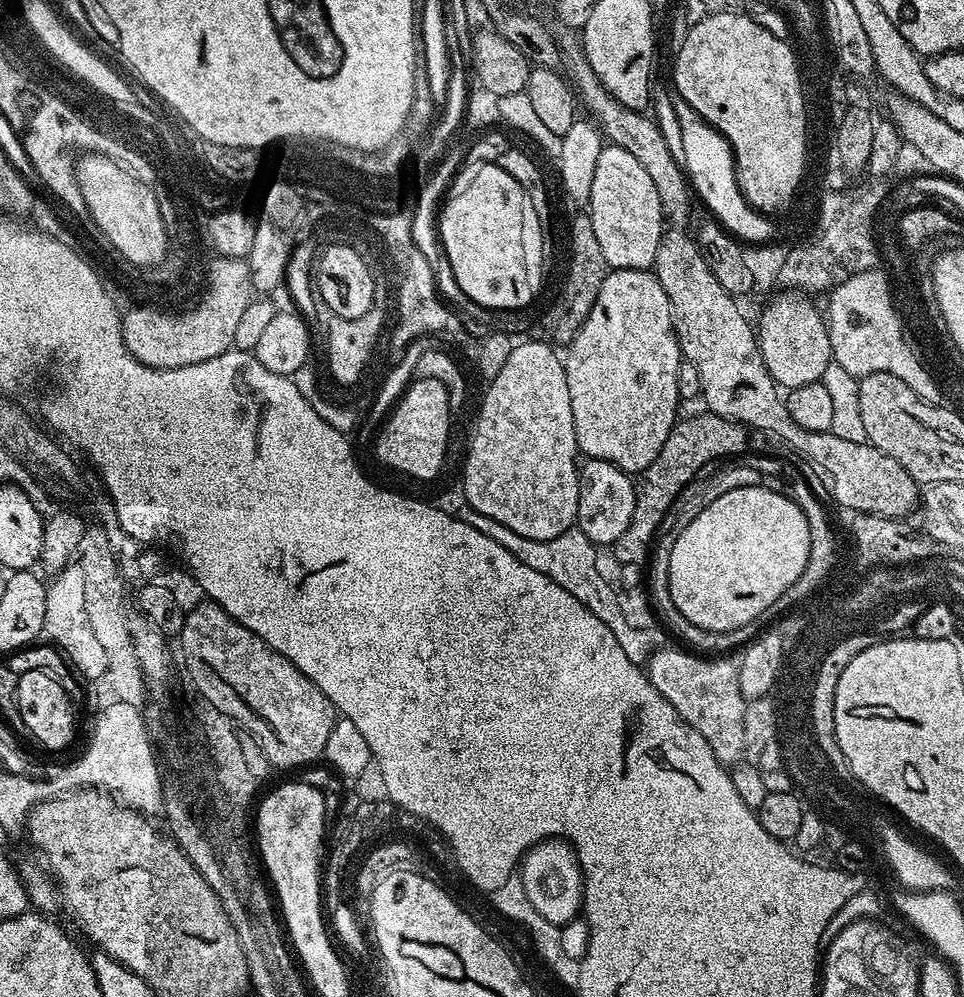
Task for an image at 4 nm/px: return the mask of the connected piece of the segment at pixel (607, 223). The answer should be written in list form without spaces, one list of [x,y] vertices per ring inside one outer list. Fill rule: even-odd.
[[[608,144],[602,148],[587,206],[592,216],[594,235],[598,238],[599,249],[609,269],[648,270],[655,265],[658,246],[666,231],[664,211],[662,202],[658,202],[658,189],[653,180],[646,175],[646,169],[640,165],[638,158],[634,158],[634,154],[630,154],[630,150],[622,150],[622,146],[617,144]]]

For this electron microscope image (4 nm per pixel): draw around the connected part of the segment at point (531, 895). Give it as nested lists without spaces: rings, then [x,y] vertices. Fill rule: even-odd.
[[[553,838],[529,848],[521,857],[518,880],[519,876],[521,892],[526,893],[528,900],[548,922],[561,927],[582,908],[583,876],[576,851],[567,841]]]

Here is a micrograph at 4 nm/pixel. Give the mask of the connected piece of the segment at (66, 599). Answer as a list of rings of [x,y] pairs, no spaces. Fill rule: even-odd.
[[[73,562],[51,577],[46,594],[46,622],[42,636],[60,649],[85,681],[96,680],[99,676],[100,679],[107,677],[106,650],[102,650],[102,642],[98,642],[94,626],[90,626],[86,610],[86,578],[79,563]]]

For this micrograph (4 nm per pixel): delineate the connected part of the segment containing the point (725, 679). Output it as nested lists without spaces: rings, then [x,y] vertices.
[[[657,647],[653,651],[646,665],[648,681],[663,694],[670,706],[674,706],[674,710],[678,710],[680,717],[691,728],[698,730],[698,734],[710,742],[710,750],[714,750],[721,764],[727,766],[731,763],[731,755],[739,751],[741,740],[741,703],[735,677],[730,677],[730,669],[724,658],[705,658],[680,648]]]

